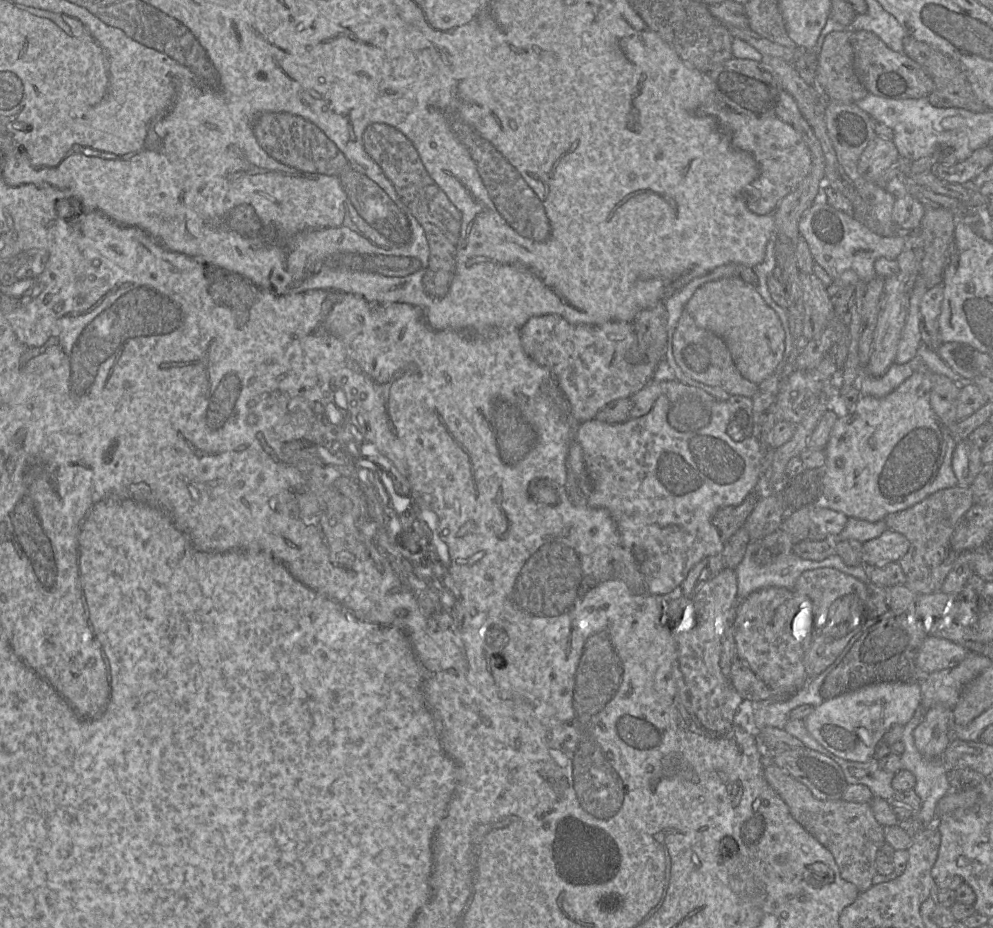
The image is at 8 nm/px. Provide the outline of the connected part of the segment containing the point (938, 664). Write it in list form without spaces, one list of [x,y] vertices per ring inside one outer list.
[[[927,636],[919,649],[917,666],[929,675],[957,666],[969,654],[967,649],[949,640]]]

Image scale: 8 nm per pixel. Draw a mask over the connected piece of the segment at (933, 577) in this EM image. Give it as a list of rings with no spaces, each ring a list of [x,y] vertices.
[[[955,486],[931,494],[921,502],[884,518],[886,530],[898,532],[909,541],[907,553],[898,561],[905,575],[905,585],[915,594],[941,591],[957,554],[951,548],[951,537],[959,520],[974,505],[970,487]]]

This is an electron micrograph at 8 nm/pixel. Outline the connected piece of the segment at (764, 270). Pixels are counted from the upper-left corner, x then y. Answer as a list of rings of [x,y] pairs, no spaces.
[[[774,233],[773,237],[769,239],[766,247],[766,254],[764,260],[753,268],[753,271],[758,277],[757,292],[763,298],[769,308],[771,308],[781,321],[782,328],[785,333],[785,344],[787,344],[787,351],[785,357],[789,357],[794,345],[794,339],[791,335],[790,326],[786,312],[778,306],[771,298],[767,280],[773,276],[777,266],[776,256],[774,252]]]

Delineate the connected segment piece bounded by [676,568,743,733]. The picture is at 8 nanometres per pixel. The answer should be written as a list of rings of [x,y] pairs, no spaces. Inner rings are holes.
[[[722,569],[717,576],[696,589],[689,598],[694,603],[692,614],[695,615],[696,624],[691,629],[676,635],[679,667],[688,689],[692,712],[698,722],[712,733],[725,732],[734,725],[734,715],[743,698],[722,673],[720,667],[722,646],[716,633],[715,620],[719,614],[736,607],[739,601],[735,569]]]

